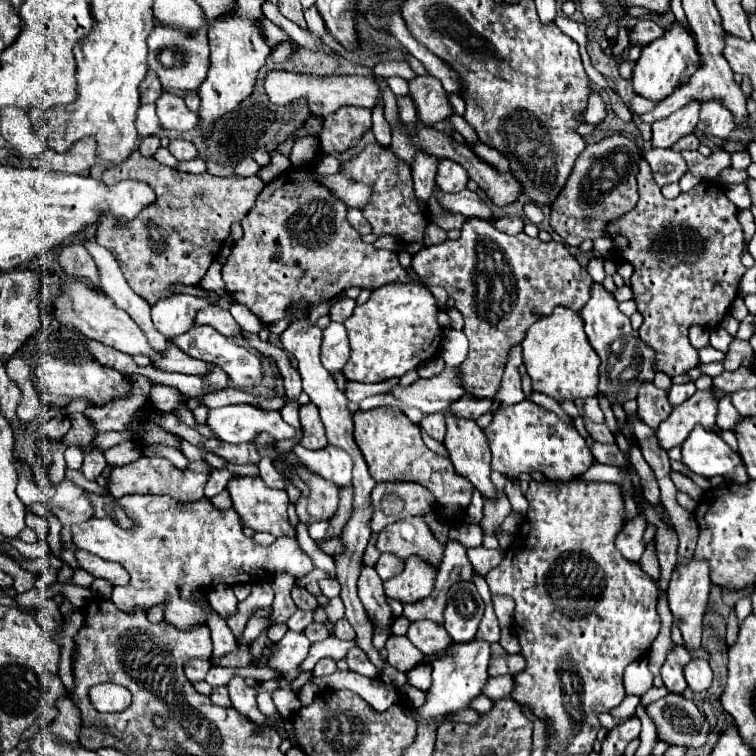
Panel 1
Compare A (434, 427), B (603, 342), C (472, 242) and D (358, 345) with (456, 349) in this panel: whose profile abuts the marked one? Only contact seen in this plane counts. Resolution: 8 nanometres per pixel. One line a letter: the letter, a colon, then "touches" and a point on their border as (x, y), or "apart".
A: apart
B: apart
C: touches (468, 347)
D: touches (441, 342)

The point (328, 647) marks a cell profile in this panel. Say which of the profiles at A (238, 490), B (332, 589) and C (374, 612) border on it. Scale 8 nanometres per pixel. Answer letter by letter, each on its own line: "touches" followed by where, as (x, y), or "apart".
A: apart
B: apart
C: apart

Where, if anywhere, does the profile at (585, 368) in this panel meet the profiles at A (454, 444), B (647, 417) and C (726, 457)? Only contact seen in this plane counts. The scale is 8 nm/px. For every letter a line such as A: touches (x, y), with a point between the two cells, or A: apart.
A: apart
B: apart
C: apart

